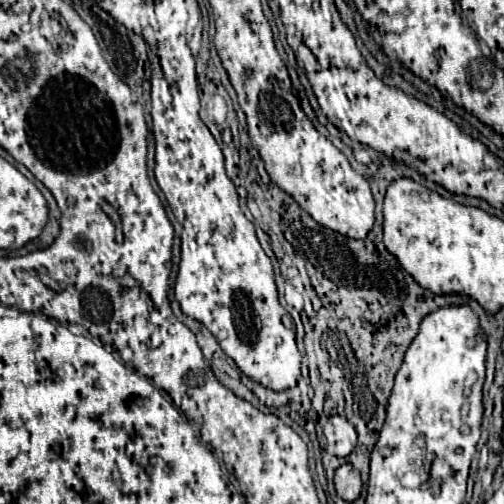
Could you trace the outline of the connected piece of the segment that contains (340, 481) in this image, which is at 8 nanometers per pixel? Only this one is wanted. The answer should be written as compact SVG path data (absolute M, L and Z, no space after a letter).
M343 463L335 471L335 491L345 501L355 501L361 493L361 477L359 471L351 463Z

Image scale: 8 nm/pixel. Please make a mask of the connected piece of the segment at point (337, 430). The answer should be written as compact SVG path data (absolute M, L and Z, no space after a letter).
M329 417L329 421L323 427L325 433L325 451L337 457L347 457L355 445L357 445L357 433L355 427L345 417Z

